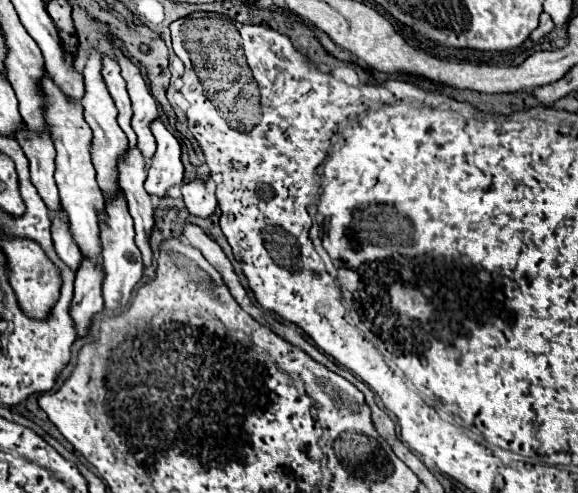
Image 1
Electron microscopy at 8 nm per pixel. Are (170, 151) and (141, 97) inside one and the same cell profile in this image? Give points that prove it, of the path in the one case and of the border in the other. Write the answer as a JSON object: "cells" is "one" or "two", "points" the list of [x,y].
{"cells":"two","points":[[148,167],[150,166],[151,158],[153,158],[154,149],[156,149],[155,139],[150,131],[150,121],[159,117]]}

